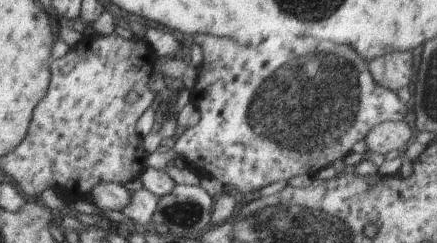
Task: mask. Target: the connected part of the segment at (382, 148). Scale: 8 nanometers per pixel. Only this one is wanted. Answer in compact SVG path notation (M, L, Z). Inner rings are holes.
M398 121L376 125L364 141L370 152L385 156L391 151L404 152L413 140L412 129L406 121Z

